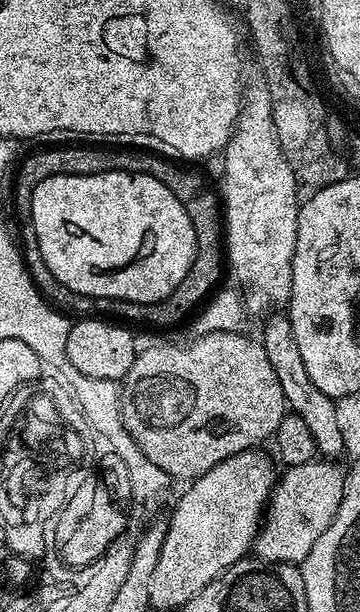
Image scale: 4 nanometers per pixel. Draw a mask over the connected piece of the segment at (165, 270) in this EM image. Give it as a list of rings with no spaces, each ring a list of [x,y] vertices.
[[[106,172],[105,174],[89,174],[88,176],[50,176],[30,189],[31,192],[31,228],[35,231],[34,247],[38,248],[45,266],[69,290],[73,290],[82,296],[94,296],[95,298],[117,298],[128,300],[134,304],[158,304],[166,301],[173,290],[177,290],[185,274],[189,273],[190,264],[194,260],[195,235],[193,234],[193,222],[189,222],[189,214],[185,214],[185,206],[157,178],[149,174],[137,174],[136,172]]]

